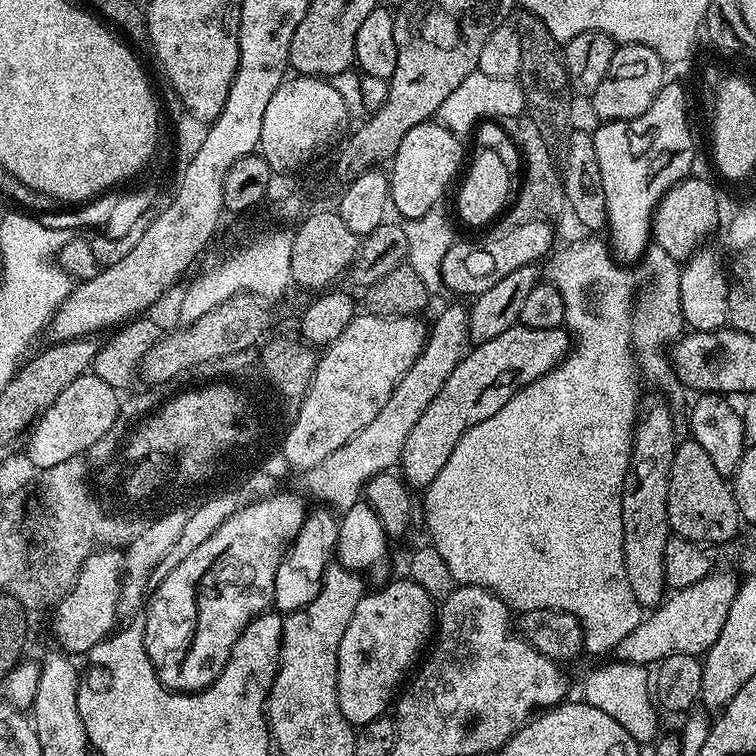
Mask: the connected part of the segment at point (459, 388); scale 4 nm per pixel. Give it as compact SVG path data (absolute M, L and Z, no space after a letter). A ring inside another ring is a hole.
M522 323L506 330L506 334L498 334L498 338L490 338L490 342L475 345L454 366L454 374L434 394L434 402L422 410L422 418L414 422L414 430L410 430L406 446L402 446L398 465L404 483L416 490L428 488L438 478L442 466L446 466L446 458L454 454L454 446L458 446L466 430L478 426L478 422L486 422L486 418L494 418L518 390L545 376L569 351L567 327L529 328Z

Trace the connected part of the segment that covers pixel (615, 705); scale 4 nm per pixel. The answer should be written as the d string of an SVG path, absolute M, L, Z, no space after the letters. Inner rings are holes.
M615 662L616 664L604 664L601 668L596 668L584 680L583 699L590 706L598 710L606 710L630 738L634 738L641 746L651 745L657 739L656 732L656 712L657 705L654 703L654 692L650 687L650 672L642 664L626 664Z

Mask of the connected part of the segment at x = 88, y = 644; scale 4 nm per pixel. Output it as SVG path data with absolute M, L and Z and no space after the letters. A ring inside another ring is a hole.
M101 547L86 558L72 589L55 605L52 632L61 649L68 654L87 654L107 640L117 627L116 611L120 597L120 575L124 573L124 552Z

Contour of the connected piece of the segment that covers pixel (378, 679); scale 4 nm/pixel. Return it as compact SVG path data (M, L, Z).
M410 578L403 579L396 580L393 584L378 589L377 592L369 591L364 595L354 610L354 618L350 618L350 626L346 626L346 634L342 634L342 642L338 646L338 702L342 706L342 714L353 726L370 722L389 711L398 689L405 683L406 677L413 671L417 661L421 659L433 635L432 596L426 594L426 590L422 590L422 586L418 586Z

